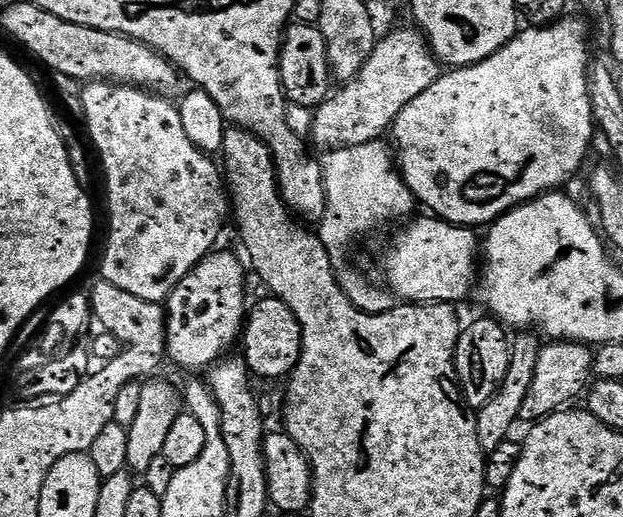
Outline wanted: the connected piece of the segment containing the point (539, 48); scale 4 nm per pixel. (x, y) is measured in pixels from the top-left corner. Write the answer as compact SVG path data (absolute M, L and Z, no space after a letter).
M564 16L558 22L551 23L550 26L520 29L515 37L509 39L500 50L493 52L493 56L472 66L460 66L440 73L439 79L433 84L429 84L429 88L425 88L425 92L421 92L421 96L417 96L417 100L413 100L409 104L405 104L405 108L401 108L394 124L391 125L389 138L395 141L393 153L397 159L399 172L407 187L413 192L416 203L422 209L423 206L427 209L424 211L430 212L436 218L444 218L446 222L451 222L454 226L480 228L479 226L484 225L483 227L486 227L497 221L502 214L508 214L513 207L531 202L541 194L549 194L563 188L563 185L582 168L587 154L589 156L591 139L597 131L597 127L595 118L591 115L591 105L587 95L589 26L582 17L579 18Z

